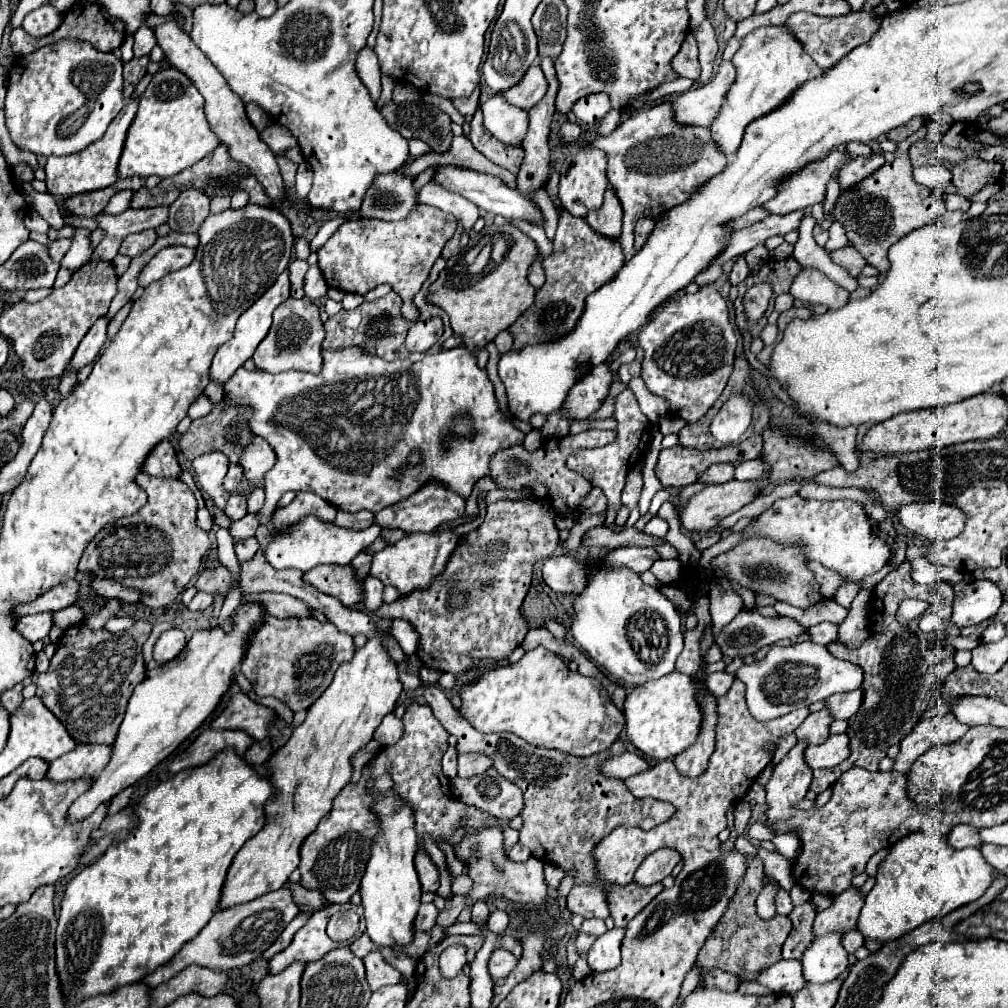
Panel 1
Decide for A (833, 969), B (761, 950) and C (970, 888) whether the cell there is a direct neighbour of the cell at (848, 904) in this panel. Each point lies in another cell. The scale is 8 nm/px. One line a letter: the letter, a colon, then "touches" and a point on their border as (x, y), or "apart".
A: touches (830, 931)
B: apart
C: touches (860, 912)

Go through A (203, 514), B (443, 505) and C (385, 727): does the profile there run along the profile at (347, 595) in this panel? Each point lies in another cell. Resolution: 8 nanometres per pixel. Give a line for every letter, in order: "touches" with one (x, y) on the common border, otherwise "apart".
A: apart
B: apart
C: apart

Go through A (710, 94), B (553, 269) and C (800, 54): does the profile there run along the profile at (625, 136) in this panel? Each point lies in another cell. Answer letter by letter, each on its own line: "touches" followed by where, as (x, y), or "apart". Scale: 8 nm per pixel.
A: touches (686, 124)
B: touches (622, 249)
C: touches (717, 145)

